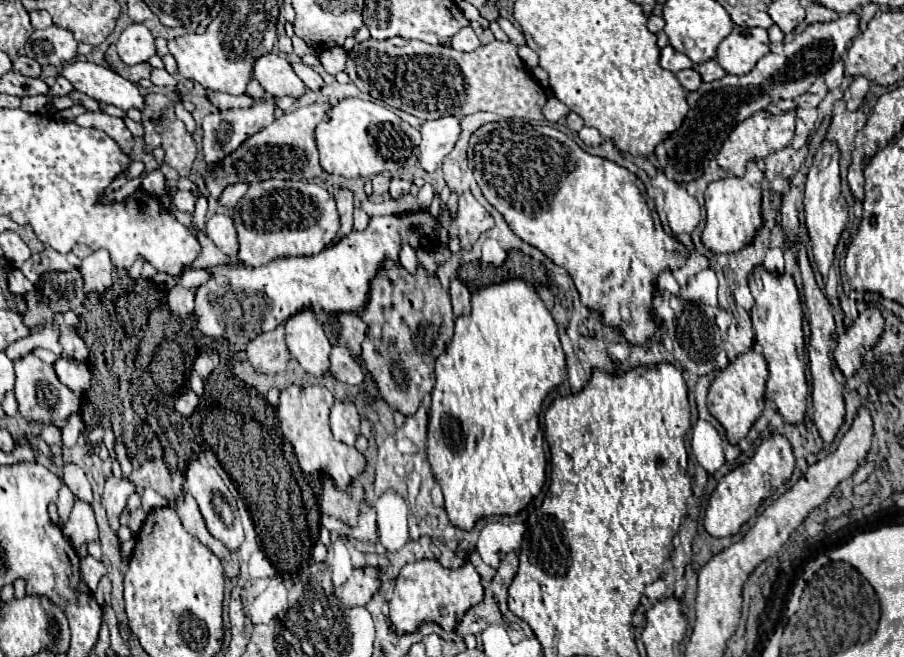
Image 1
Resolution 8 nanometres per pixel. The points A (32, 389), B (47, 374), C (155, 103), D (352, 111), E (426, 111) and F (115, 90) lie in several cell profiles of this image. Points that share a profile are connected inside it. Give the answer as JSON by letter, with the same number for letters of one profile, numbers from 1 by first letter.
{"A":1,"B":1,"C":2,"D":3,"E":4,"F":5}

